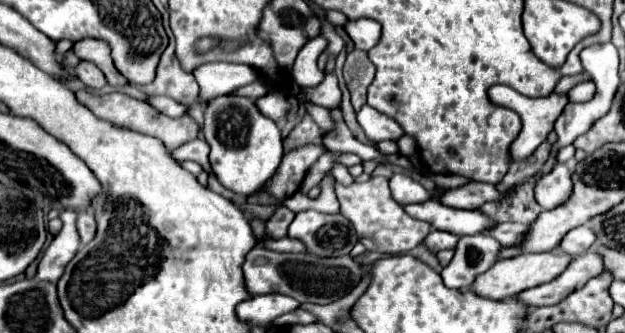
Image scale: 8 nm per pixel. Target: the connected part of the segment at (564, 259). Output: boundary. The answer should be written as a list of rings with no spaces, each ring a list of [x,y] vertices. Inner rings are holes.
[[[554,250],[542,252],[542,254],[526,254],[526,256],[516,256],[516,258],[508,258],[508,260],[498,260],[490,270],[486,270],[484,274],[480,274],[474,280],[472,290],[484,298],[490,298],[490,300],[504,300],[508,296],[516,296],[522,290],[528,290],[528,288],[534,288],[534,286],[554,280],[568,268],[570,262],[572,262],[570,254],[554,252]]]

